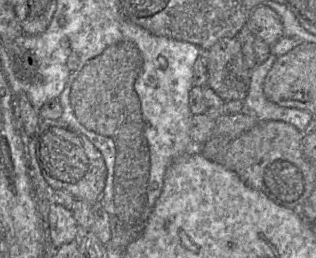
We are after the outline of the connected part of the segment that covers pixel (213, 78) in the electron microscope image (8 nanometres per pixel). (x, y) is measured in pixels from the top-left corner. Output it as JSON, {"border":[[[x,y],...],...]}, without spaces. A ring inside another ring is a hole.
{"border":[[[237,37],[219,40],[207,53],[208,87],[224,101],[244,101],[254,70],[249,68]]]}

